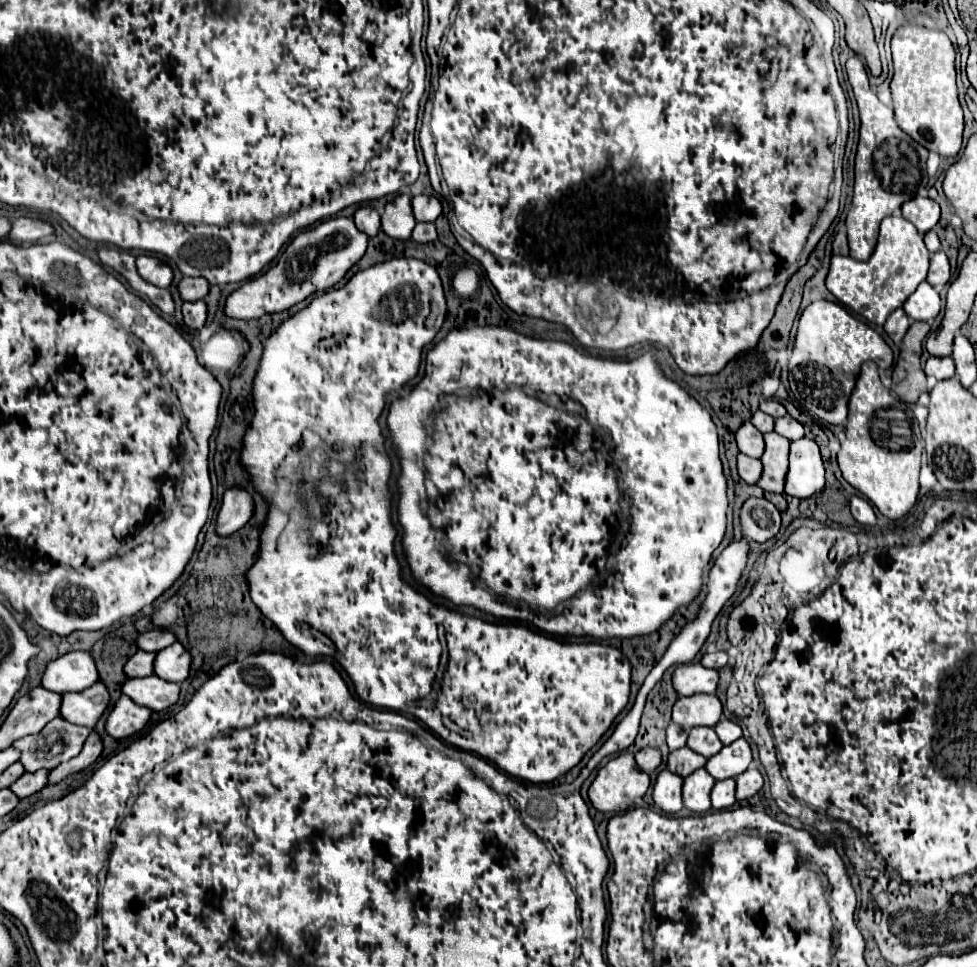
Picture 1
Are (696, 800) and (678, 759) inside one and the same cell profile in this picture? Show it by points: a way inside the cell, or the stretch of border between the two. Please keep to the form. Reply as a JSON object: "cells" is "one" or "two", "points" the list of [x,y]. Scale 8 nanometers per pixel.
{"cells":"two","points":[[683,779],[693,774],[695,770],[699,770],[699,768],[705,767]]}

